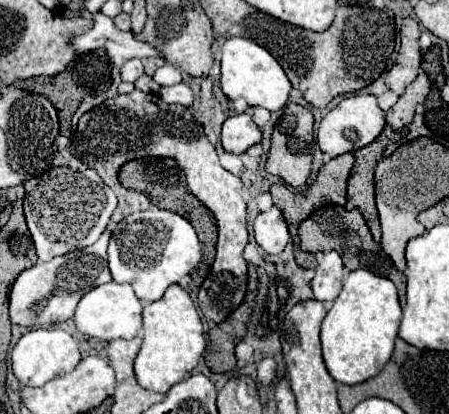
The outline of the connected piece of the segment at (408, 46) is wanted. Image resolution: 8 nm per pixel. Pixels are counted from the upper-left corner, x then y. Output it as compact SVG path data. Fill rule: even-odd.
M406 17L402 21L400 35L402 35L402 47L400 47L396 65L386 75L386 85L396 95L402 95L404 89L418 77L422 61L422 52L418 47L420 29L412 17Z

